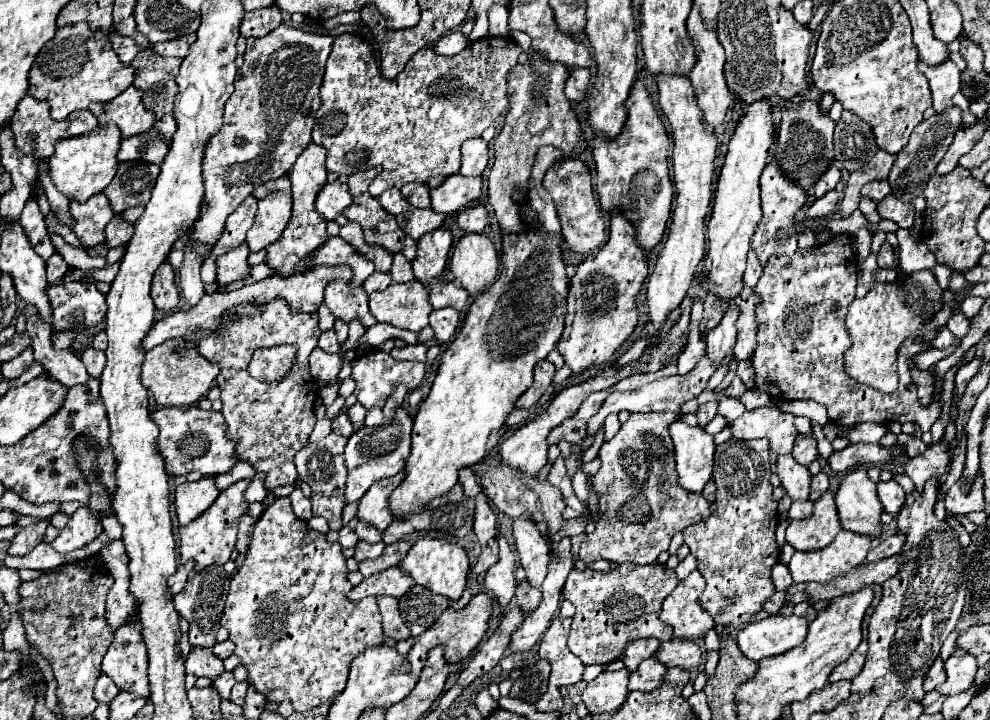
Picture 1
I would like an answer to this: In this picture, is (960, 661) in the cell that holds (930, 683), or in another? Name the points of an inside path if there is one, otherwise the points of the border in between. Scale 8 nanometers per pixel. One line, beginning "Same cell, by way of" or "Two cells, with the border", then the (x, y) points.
Two cells, with the border (937, 689), (946, 680), (946, 670), (944, 667), (944, 662)

